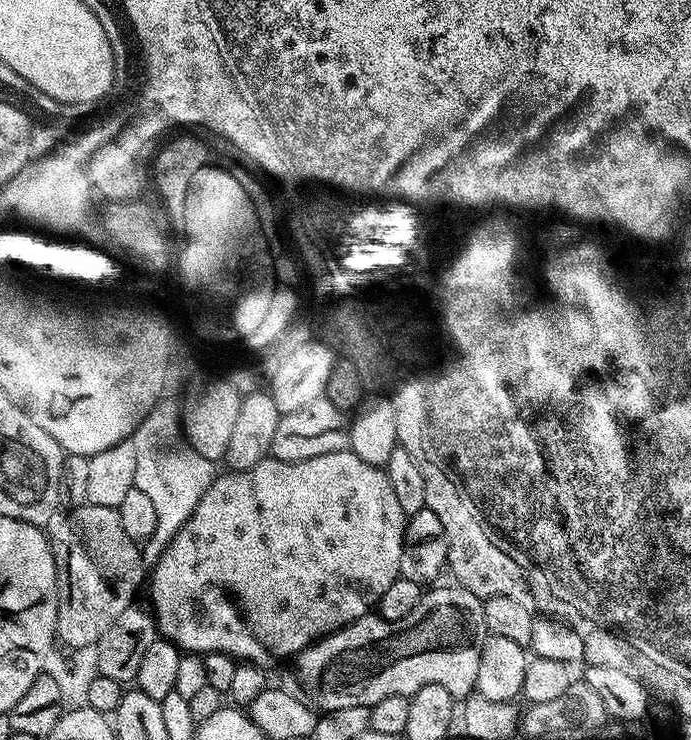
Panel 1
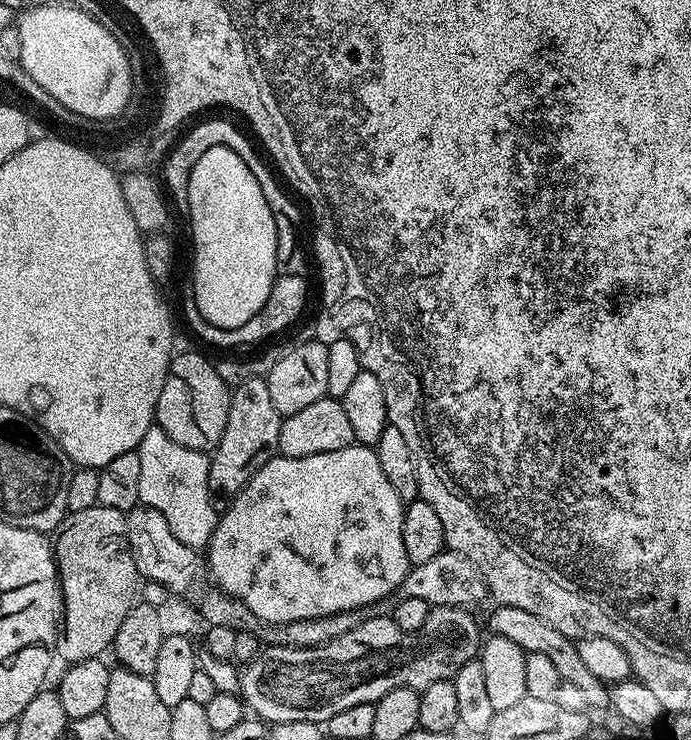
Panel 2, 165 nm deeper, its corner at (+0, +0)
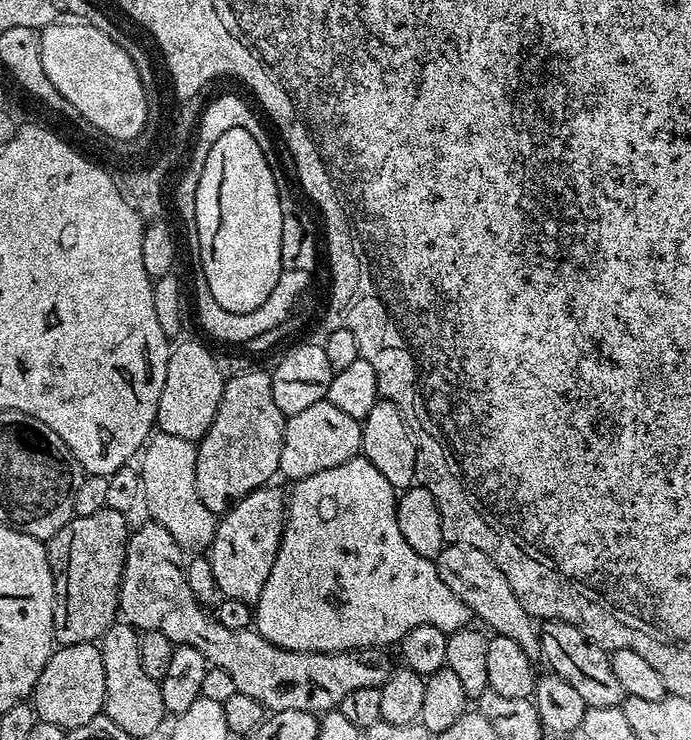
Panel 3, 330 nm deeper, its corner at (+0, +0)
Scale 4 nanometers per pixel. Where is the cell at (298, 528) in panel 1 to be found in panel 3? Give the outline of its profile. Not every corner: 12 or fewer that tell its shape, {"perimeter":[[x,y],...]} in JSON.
{"perimeter":[[363,454],[291,485],[262,638],[449,634],[472,611],[398,530]]}

